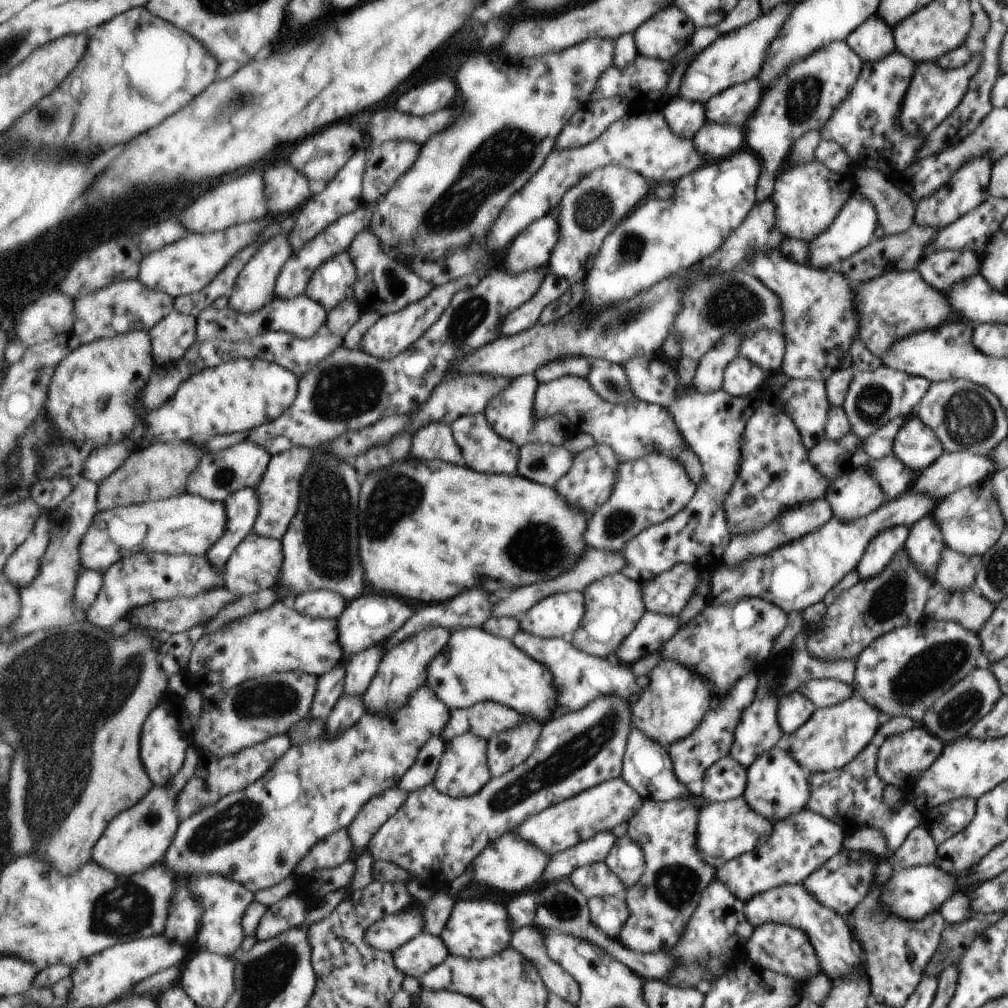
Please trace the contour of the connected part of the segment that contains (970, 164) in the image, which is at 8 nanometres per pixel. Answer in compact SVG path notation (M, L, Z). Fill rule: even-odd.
M988 156L971 158L956 171L945 187L941 187L933 195L929 195L927 199L921 199L914 204L913 223L922 227L942 229L948 224L955 223L960 216L967 214L975 207L979 207L989 197L992 167L993 162Z

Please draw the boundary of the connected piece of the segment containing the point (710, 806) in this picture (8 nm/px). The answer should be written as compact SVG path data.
M742 796L726 801L705 801L698 808L699 818L696 820L696 851L701 860L712 866L715 870L768 842L772 834L772 824L753 812L751 806Z

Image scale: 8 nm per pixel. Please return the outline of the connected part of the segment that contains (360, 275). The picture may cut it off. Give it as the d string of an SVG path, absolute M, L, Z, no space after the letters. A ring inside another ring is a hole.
M371 229L364 230L352 242L348 253L357 267L357 282L354 284L354 296L361 310L377 311L381 316L403 310L411 303L416 303L428 296L435 288L413 272L397 256L388 255L382 249L381 241Z

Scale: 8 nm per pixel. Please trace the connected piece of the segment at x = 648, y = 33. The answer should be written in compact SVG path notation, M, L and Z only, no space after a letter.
M675 6L665 7L632 32L636 51L642 57L669 61L691 43L696 27Z

